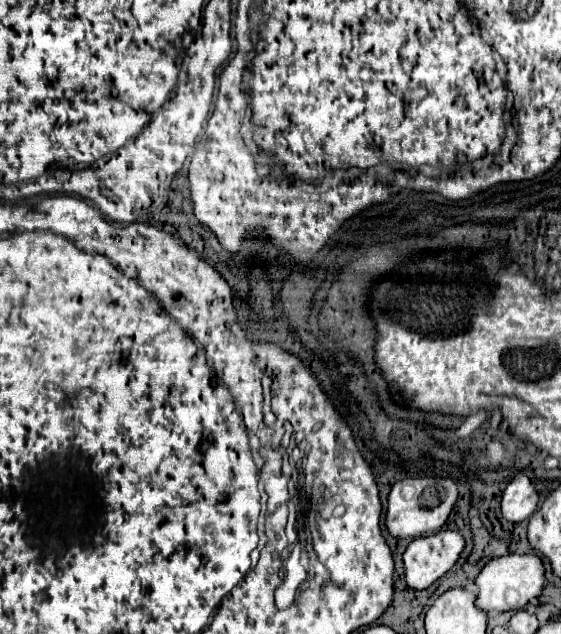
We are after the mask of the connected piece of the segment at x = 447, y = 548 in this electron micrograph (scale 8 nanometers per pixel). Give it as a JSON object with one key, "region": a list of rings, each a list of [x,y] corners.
{"region":[[[442,530],[412,540],[404,552],[408,586],[424,590],[434,584],[458,562],[464,546],[464,538],[456,530]]]}

